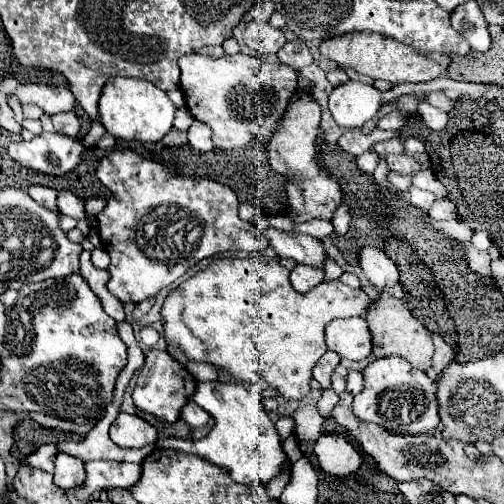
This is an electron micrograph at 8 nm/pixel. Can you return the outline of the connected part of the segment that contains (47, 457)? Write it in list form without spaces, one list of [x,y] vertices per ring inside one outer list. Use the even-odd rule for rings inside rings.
[[[40,445],[34,453],[30,453],[28,457],[26,457],[26,463],[30,465],[30,467],[40,467],[42,471],[48,471],[48,473],[52,473],[54,471],[54,459],[56,459],[56,455],[58,455],[58,447],[56,445]]]

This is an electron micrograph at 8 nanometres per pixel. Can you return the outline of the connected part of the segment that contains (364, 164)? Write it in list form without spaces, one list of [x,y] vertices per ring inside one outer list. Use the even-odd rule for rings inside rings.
[[[362,153],[362,155],[356,157],[356,165],[358,165],[360,171],[372,173],[376,169],[376,165],[378,165],[378,155],[376,153]]]

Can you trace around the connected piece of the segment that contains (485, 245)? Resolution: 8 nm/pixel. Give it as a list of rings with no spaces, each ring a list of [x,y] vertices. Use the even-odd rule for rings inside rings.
[[[486,230],[476,231],[471,238],[471,242],[474,243],[479,250],[488,250],[492,245],[492,239]]]

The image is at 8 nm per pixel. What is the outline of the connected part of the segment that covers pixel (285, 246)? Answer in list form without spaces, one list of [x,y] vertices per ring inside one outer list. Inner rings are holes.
[[[268,227],[262,231],[270,243],[270,247],[276,251],[278,257],[290,257],[296,263],[312,265],[312,267],[324,267],[324,247],[318,239],[310,235],[300,235],[296,231],[284,233],[274,227]]]

